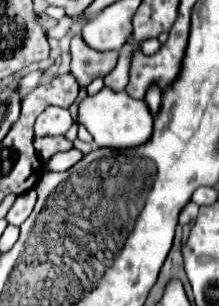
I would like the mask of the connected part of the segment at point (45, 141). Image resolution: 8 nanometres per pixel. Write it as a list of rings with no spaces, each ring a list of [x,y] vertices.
[[[60,135],[58,137],[36,137],[34,149],[42,161],[48,161],[54,153],[72,149],[72,141],[68,141],[66,137],[60,137]]]

